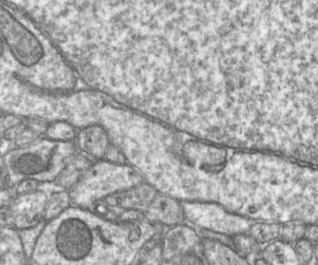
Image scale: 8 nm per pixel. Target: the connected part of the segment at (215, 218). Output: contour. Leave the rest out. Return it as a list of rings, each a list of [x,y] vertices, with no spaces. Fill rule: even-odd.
[[[179,200],[185,221],[196,229],[208,229],[230,237],[247,234],[254,220],[227,211],[214,202]]]

